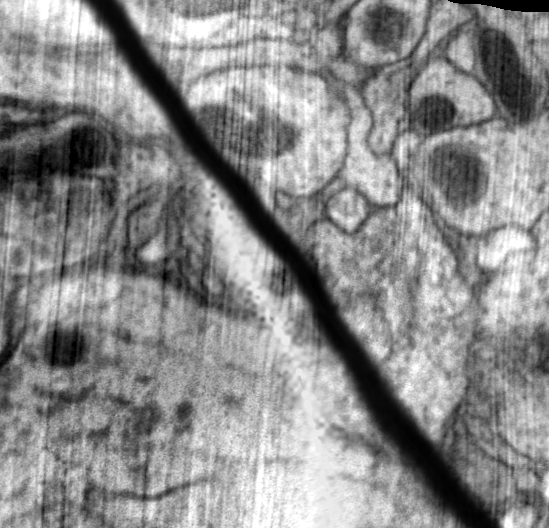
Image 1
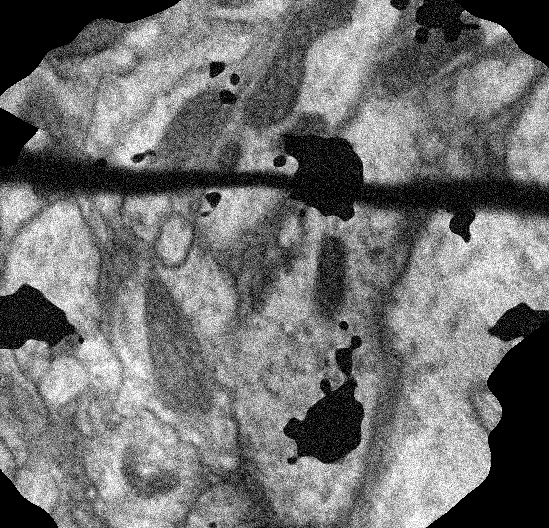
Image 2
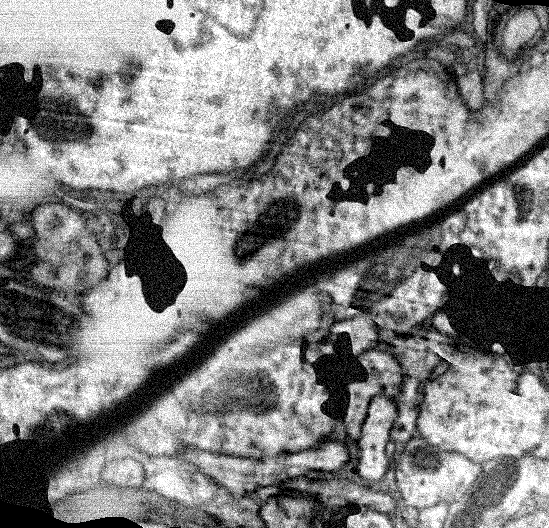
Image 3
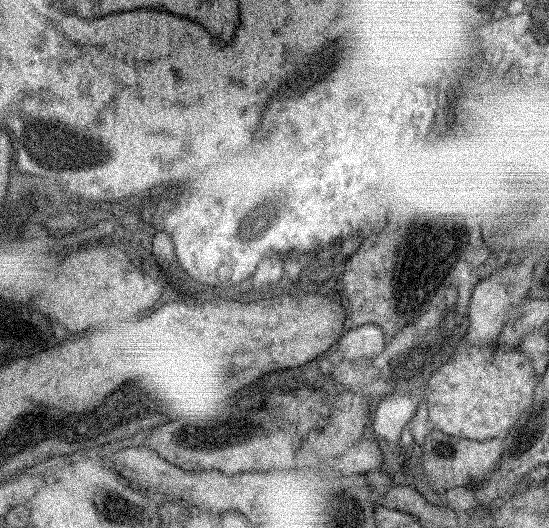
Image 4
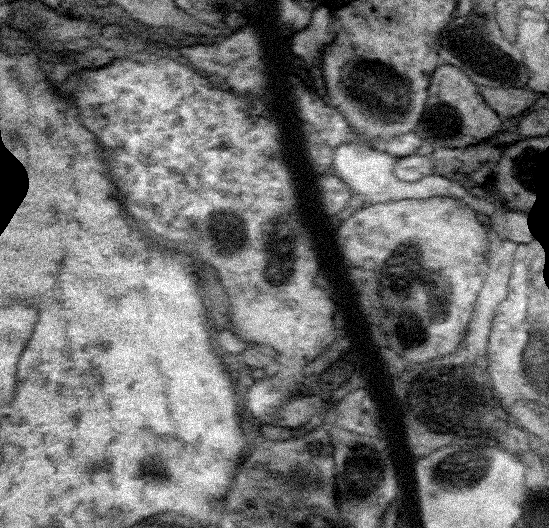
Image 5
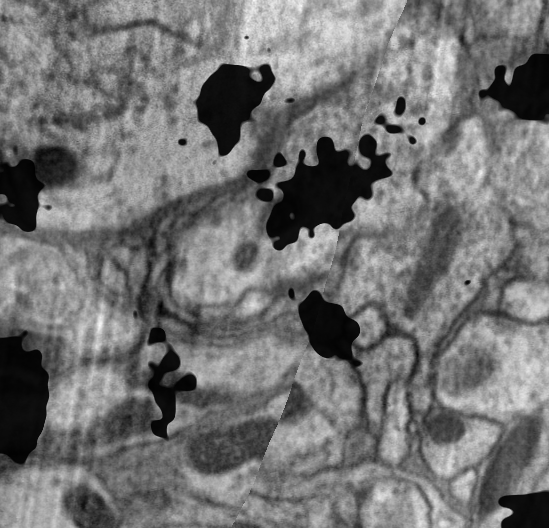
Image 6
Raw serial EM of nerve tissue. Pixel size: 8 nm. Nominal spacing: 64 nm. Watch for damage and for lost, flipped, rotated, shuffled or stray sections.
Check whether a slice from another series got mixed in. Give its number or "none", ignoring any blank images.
none

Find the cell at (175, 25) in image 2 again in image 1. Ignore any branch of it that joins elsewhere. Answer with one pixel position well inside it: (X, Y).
(143, 18)

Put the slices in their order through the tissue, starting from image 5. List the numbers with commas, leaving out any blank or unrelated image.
5, 1, 6, 3, 2, 4

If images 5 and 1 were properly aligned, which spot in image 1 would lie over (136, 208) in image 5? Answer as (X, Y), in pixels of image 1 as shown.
(338, 418)

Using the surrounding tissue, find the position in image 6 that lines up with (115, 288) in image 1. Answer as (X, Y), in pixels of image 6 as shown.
(93, 221)

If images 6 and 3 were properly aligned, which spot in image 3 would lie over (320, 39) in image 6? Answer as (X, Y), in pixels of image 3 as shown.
(348, 41)

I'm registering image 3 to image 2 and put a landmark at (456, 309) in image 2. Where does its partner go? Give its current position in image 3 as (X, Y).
(198, 108)

